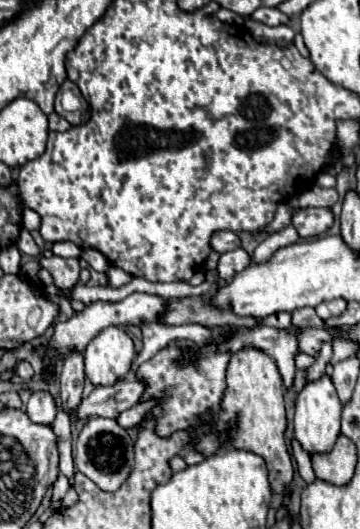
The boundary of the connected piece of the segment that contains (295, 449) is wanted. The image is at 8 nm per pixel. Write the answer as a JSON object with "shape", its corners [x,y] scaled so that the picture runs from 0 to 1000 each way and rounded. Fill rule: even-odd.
{"shape":[[[819,830],[811,834],[808,843],[811,860],[825,873],[831,896],[853,915],[867,913],[878,905],[878,900],[864,879],[858,858],[842,851]]]}

